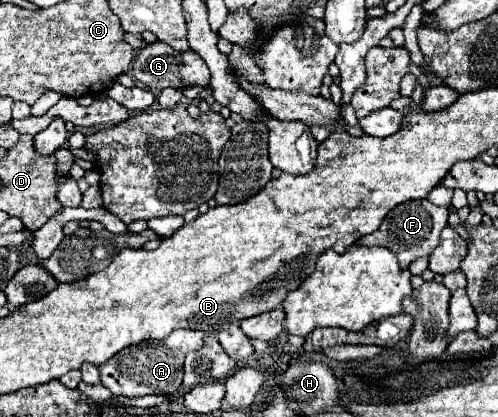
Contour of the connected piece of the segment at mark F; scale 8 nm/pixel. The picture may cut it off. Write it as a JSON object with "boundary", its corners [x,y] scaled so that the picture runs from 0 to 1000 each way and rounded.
{"boundary":[[[857,477],[817,482],[817,487],[785,501],[785,511],[777,511],[777,520],[769,525],[765,544],[753,559],[741,559],[729,573],[721,573],[721,583],[737,588],[737,592],[749,592],[749,588],[777,592],[781,602],[789,602],[797,612],[801,635],[809,635],[809,645],[817,645],[825,626],[833,626],[837,616],[857,616],[865,607],[865,597],[882,583],[882,559],[898,540],[898,516],[902,516],[898,496],[878,496],[878,492],[861,487]]]}

